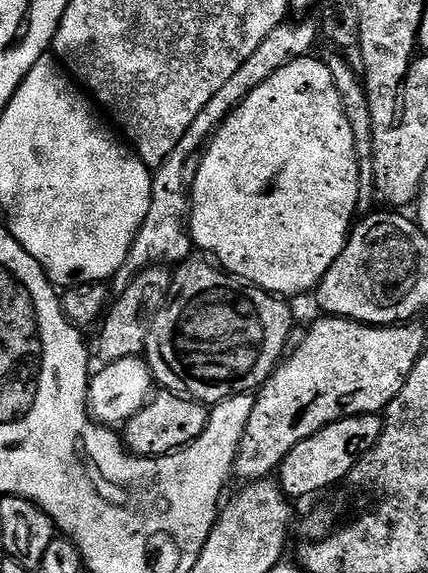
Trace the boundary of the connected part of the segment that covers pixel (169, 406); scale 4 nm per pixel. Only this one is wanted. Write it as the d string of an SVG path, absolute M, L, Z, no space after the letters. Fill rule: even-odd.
M157 393L148 399L147 404L129 422L124 423L124 444L131 454L137 454L140 458L161 458L164 454L174 454L202 436L209 413L209 407L205 403L197 402L183 393Z

